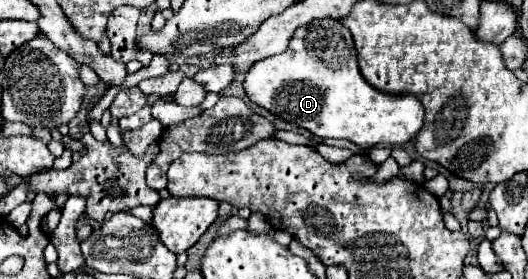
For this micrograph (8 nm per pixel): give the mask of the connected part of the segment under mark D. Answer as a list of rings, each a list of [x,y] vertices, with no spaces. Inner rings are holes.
[[[317,19],[309,27],[299,27],[287,47],[287,51],[273,55],[269,59],[257,61],[245,75],[243,89],[249,99],[277,117],[291,121],[303,129],[309,129],[317,137],[347,139],[365,149],[371,145],[403,145],[411,141],[425,123],[425,107],[413,95],[391,95],[369,85],[357,65],[357,53],[353,37],[347,27],[333,19]]]

